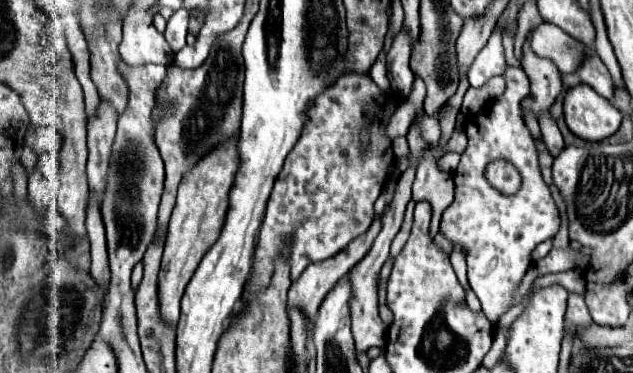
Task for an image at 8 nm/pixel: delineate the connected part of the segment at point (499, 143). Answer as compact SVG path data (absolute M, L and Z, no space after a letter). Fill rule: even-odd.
M507 67L503 79L503 95L483 105L481 111L465 117L469 143L453 171L455 199L443 211L439 227L441 235L445 235L451 245L465 251L469 285L491 323L497 323L497 319L511 307L513 293L531 265L531 251L541 241L553 239L559 229L559 211L541 177L537 149L519 111L519 103L529 93L529 79L519 67ZM497 159L509 161L517 167L521 175L521 189L517 193L505 195L485 179L485 167Z

